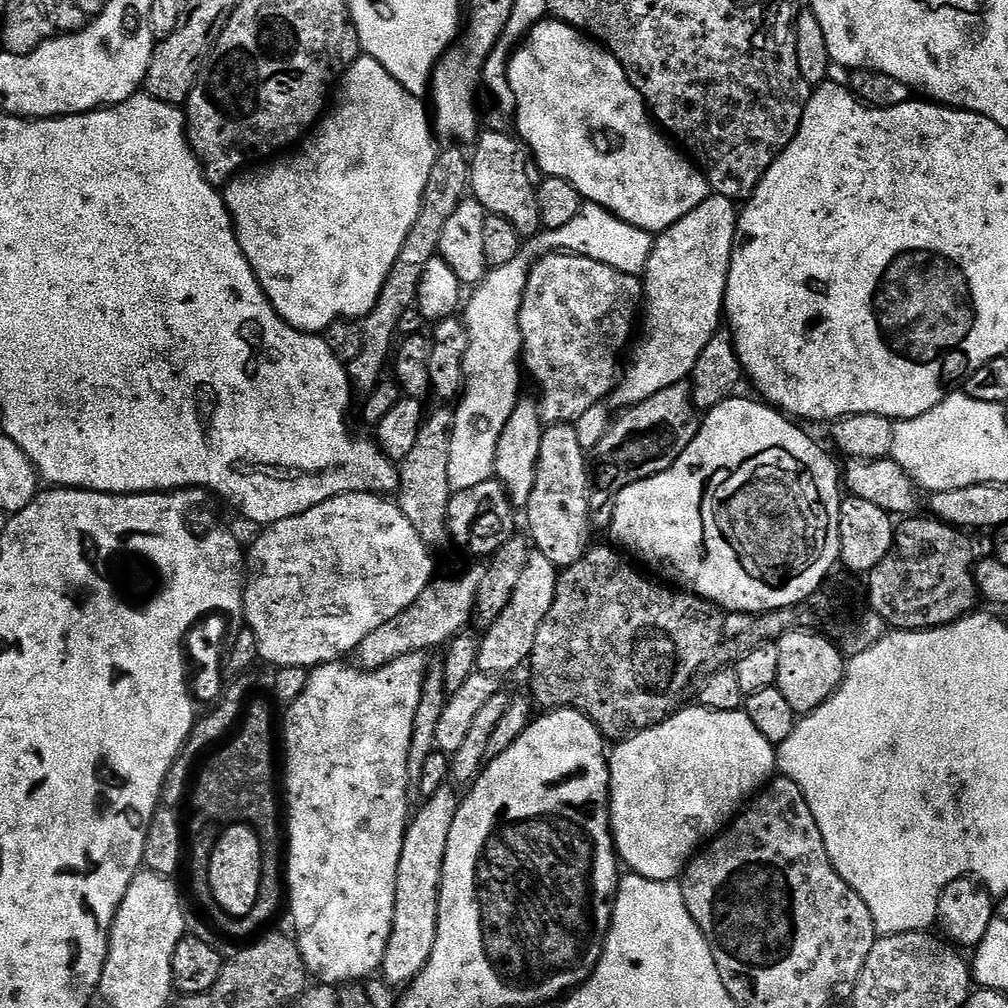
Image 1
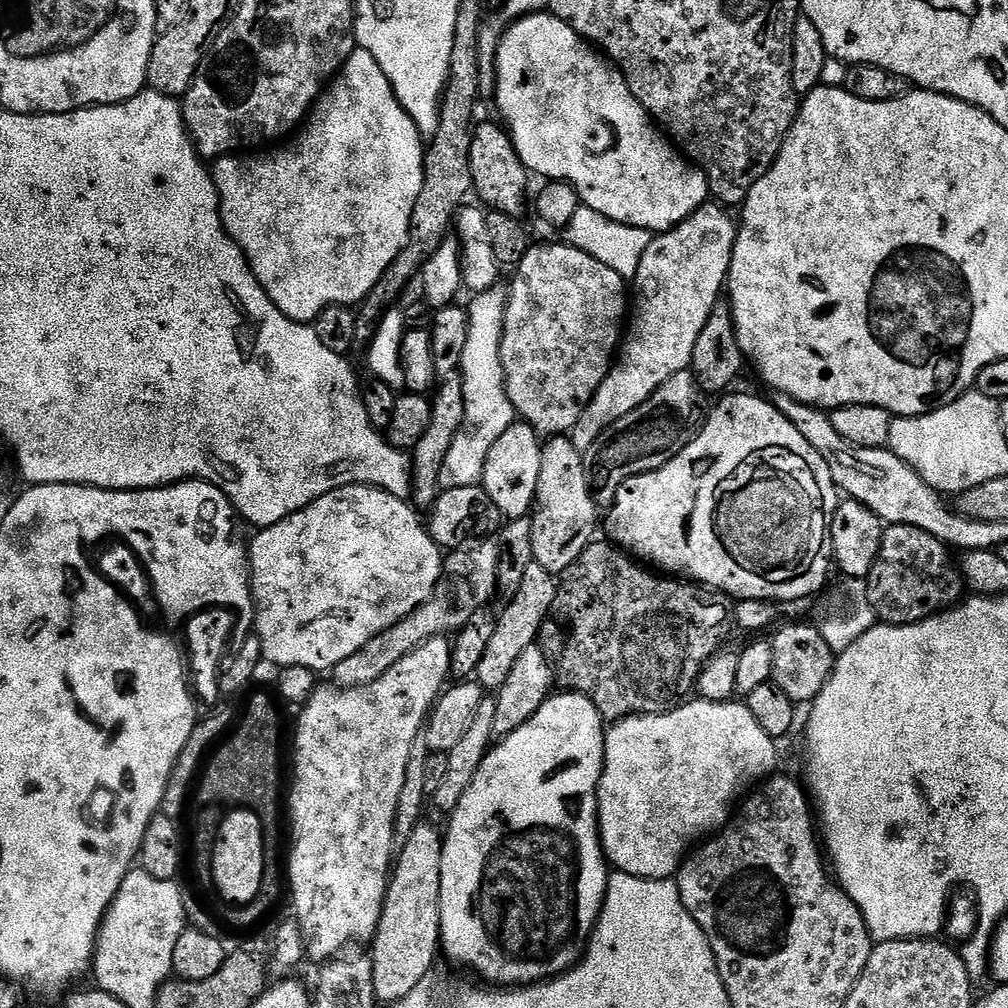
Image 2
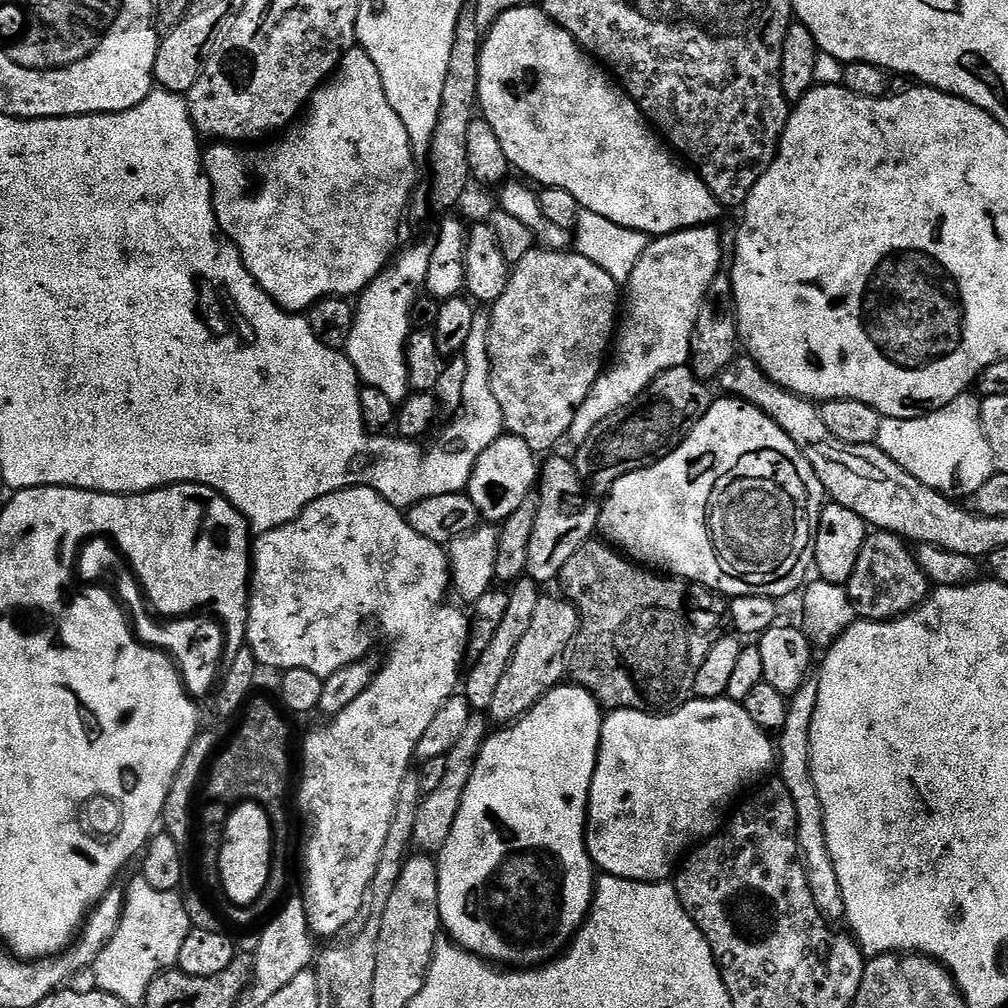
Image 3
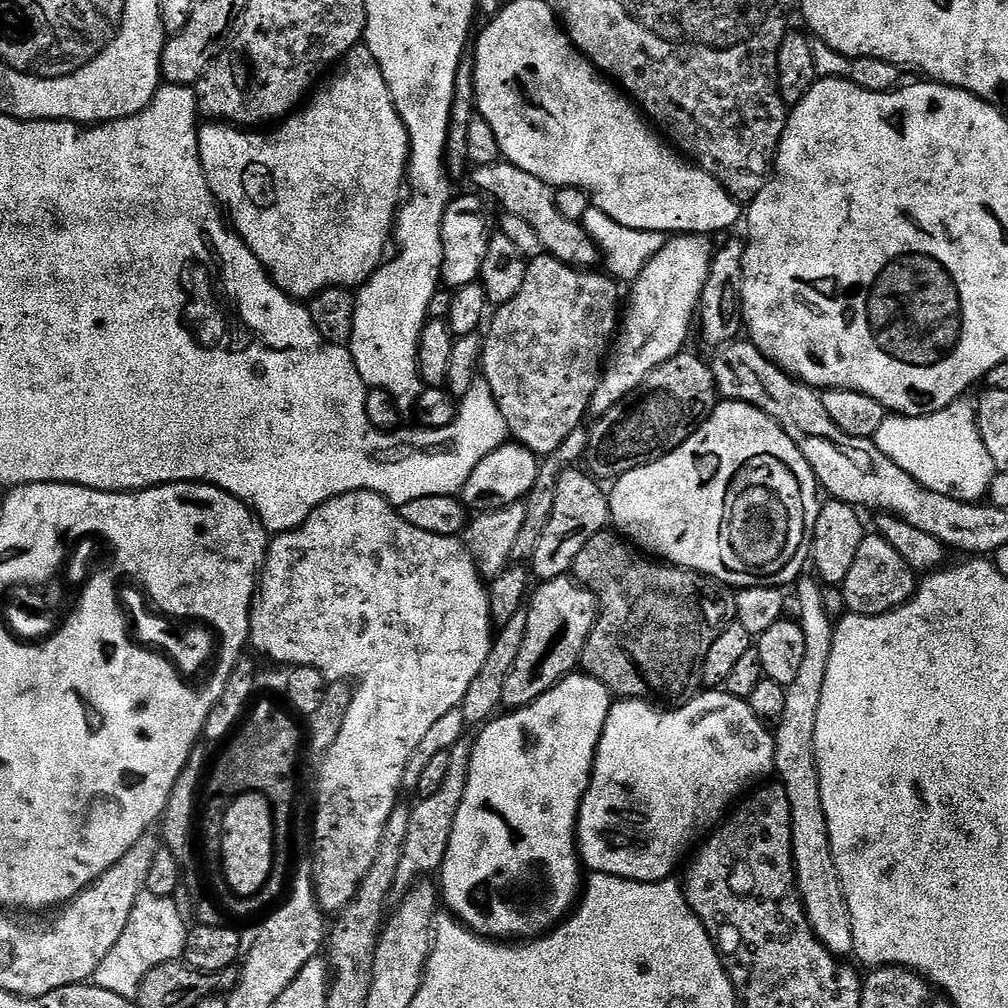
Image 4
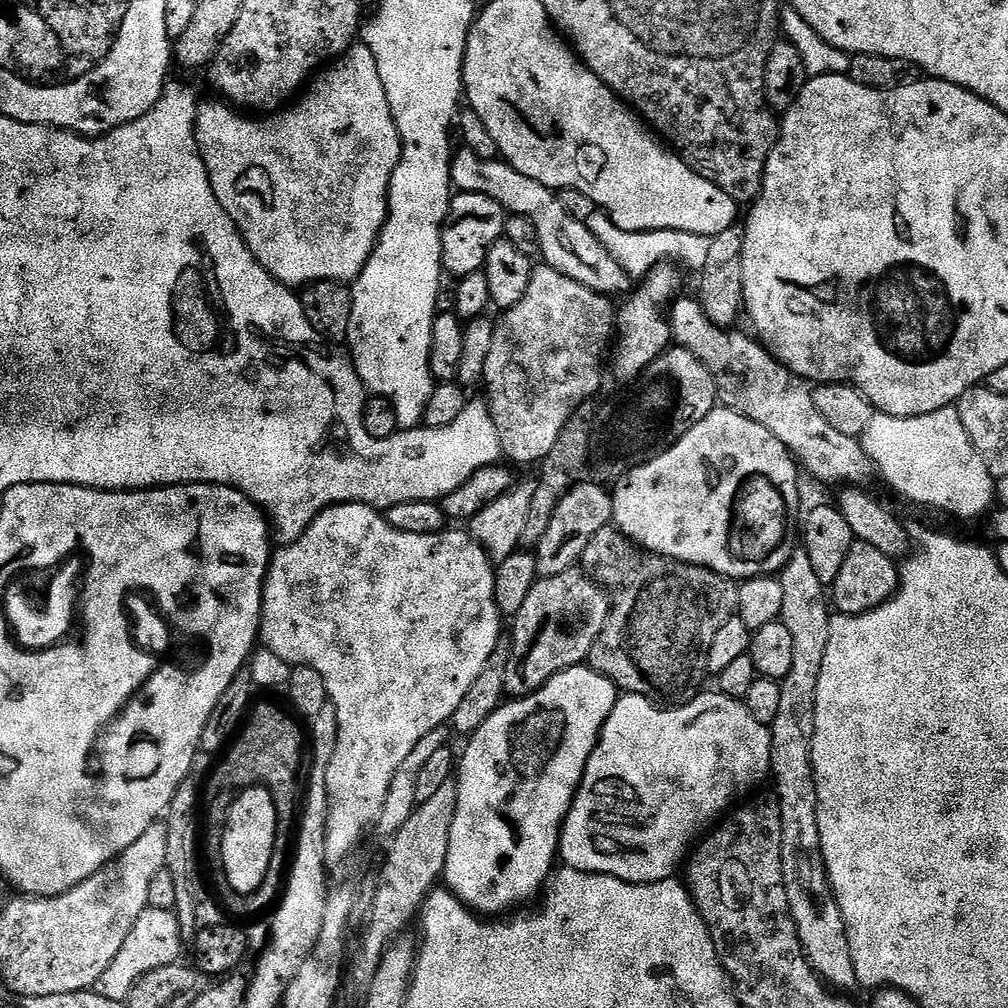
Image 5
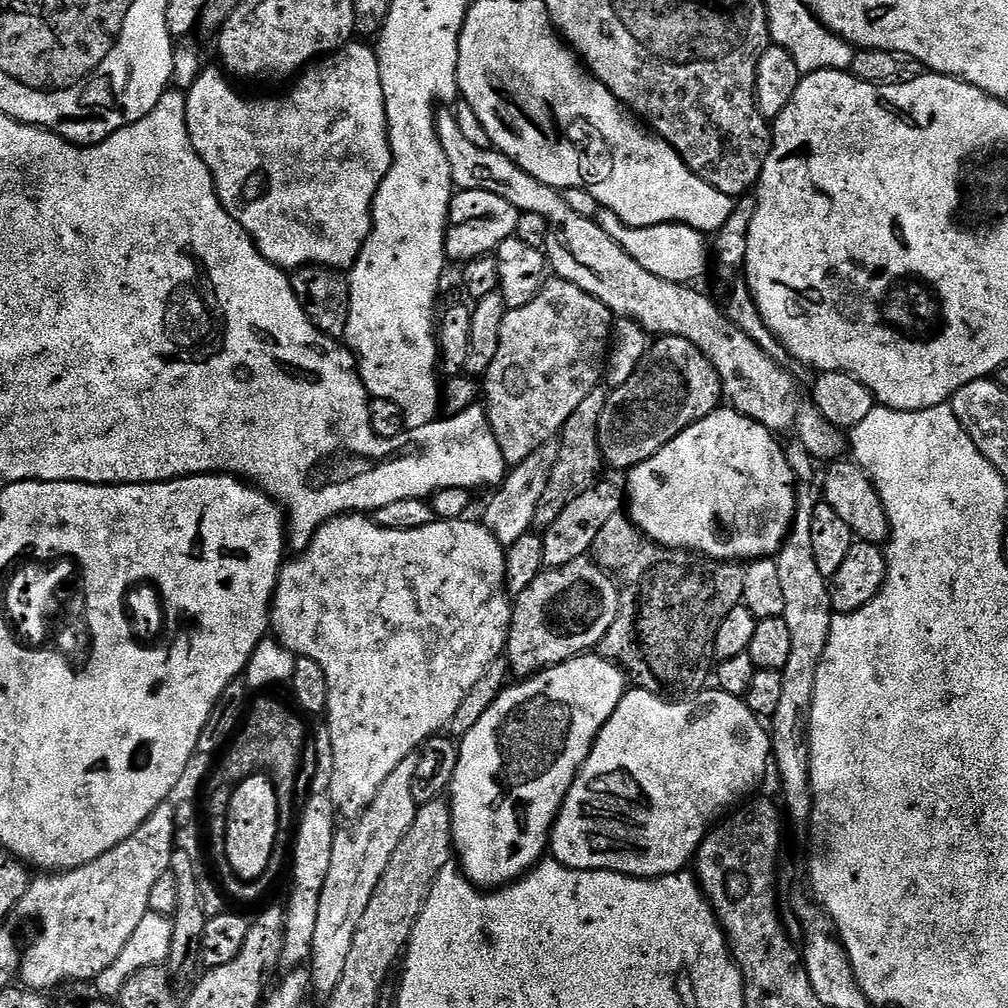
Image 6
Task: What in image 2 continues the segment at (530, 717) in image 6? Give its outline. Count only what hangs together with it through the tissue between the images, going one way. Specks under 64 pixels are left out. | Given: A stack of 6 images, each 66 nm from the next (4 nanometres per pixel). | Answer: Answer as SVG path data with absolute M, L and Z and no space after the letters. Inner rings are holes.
M567 690L557 694L549 695L544 705L526 722L526 726L518 726L510 735L503 737L495 746L489 747L486 758L482 766L478 766L478 774L474 774L474 782L470 782L470 790L462 794L458 806L450 814L452 820L448 824L448 832L443 837L444 849L442 850L442 890L440 891L440 943L443 955L448 955L456 964L465 964L468 968L473 968L477 972L481 981L487 982L492 986L527 986L530 984L543 984L545 980L561 976L575 968L584 958L584 953L588 950L588 941L592 938L592 932L596 929L596 924L600 921L600 912L604 908L604 895L608 892L608 878L610 875L610 865L604 855L604 845L600 843L600 779L604 773L604 738L606 735L606 721L601 716L600 711L590 702L590 698L583 696L581 692L570 692Z

